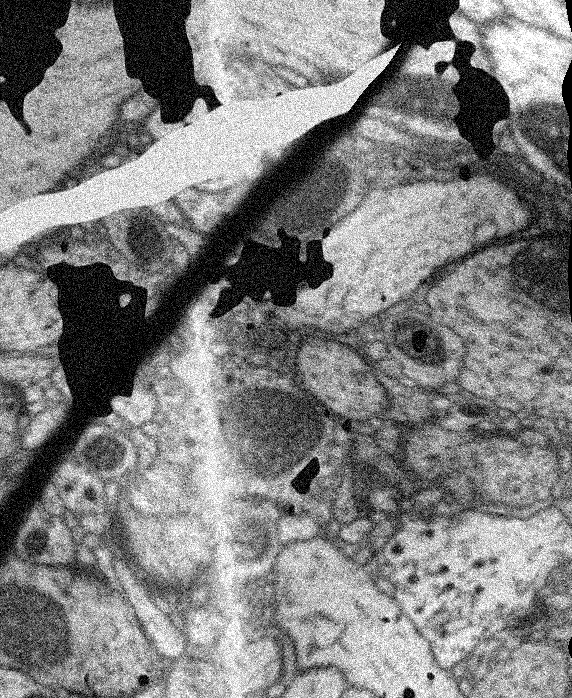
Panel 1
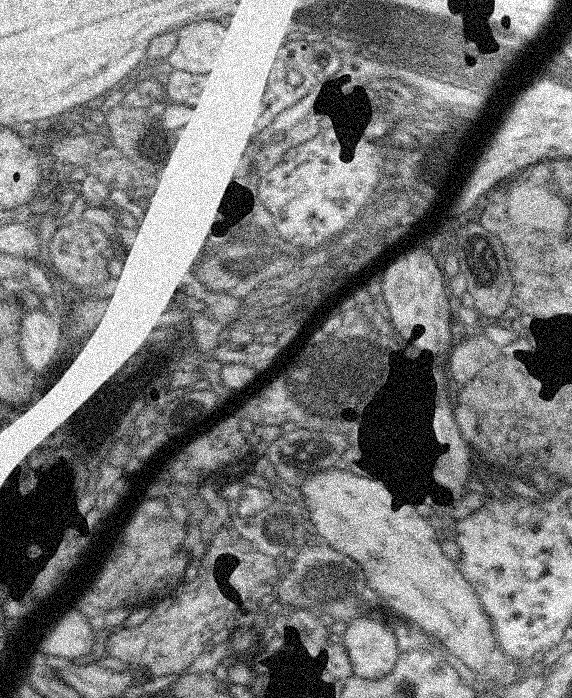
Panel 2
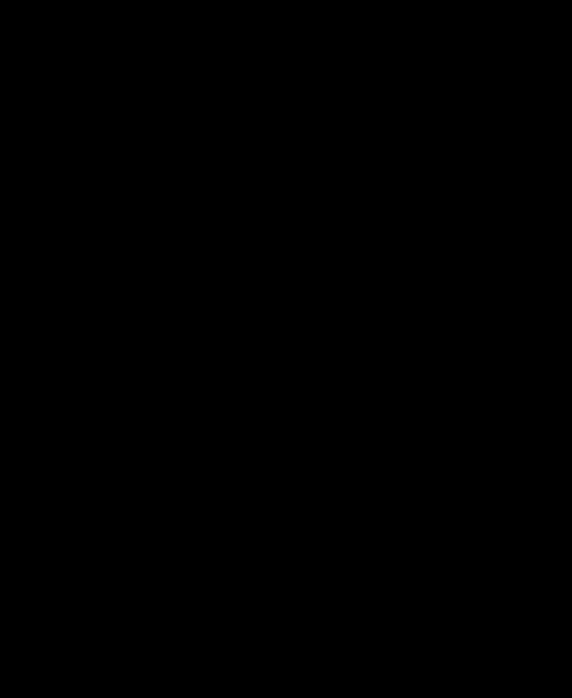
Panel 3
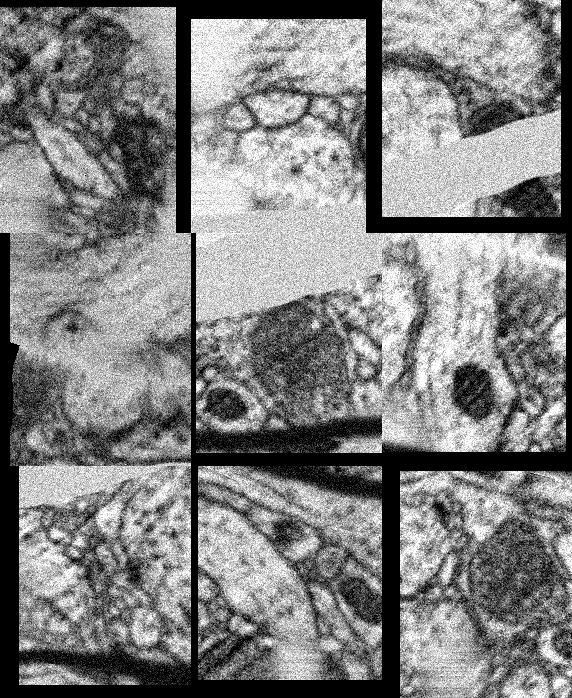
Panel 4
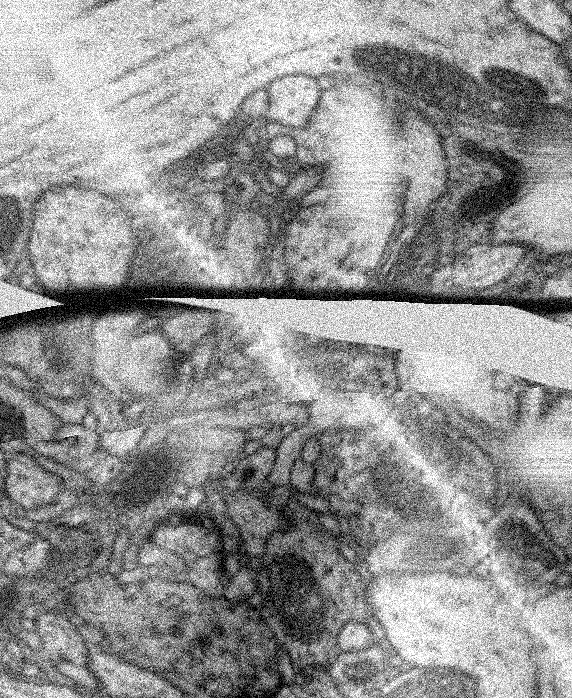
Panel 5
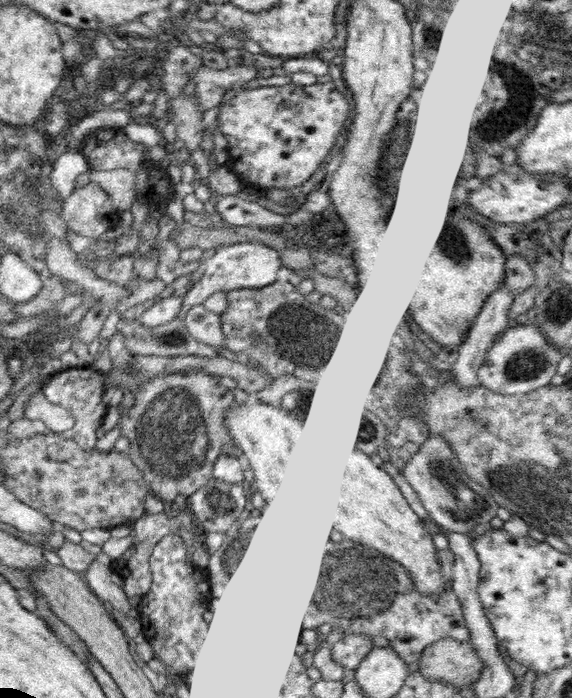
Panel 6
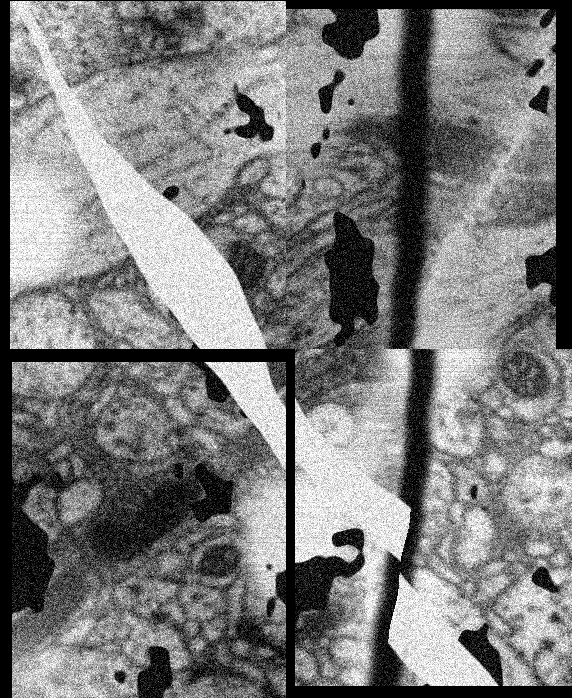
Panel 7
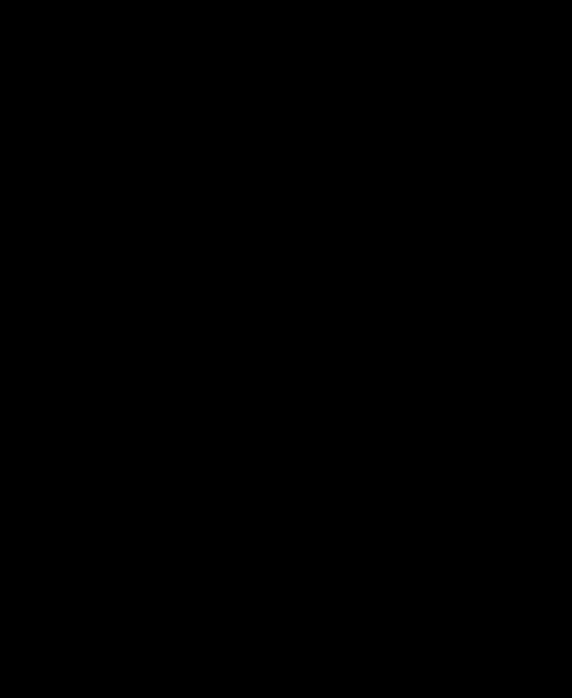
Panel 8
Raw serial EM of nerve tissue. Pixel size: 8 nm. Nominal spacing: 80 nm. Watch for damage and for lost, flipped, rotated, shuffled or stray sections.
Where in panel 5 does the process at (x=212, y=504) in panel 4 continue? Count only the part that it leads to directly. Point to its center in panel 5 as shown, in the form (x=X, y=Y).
(x=450, y=622)

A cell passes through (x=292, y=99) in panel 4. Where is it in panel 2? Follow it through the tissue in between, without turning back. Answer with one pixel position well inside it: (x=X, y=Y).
(x=200, y=48)

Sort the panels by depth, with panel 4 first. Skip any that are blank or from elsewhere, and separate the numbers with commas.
4, 6, 5, 2, 7, 1

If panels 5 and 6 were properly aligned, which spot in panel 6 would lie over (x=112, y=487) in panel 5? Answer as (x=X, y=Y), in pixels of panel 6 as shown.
(x=14, y=335)

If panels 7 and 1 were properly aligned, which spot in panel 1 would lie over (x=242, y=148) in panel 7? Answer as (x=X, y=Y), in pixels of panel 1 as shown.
(x=123, y=85)

